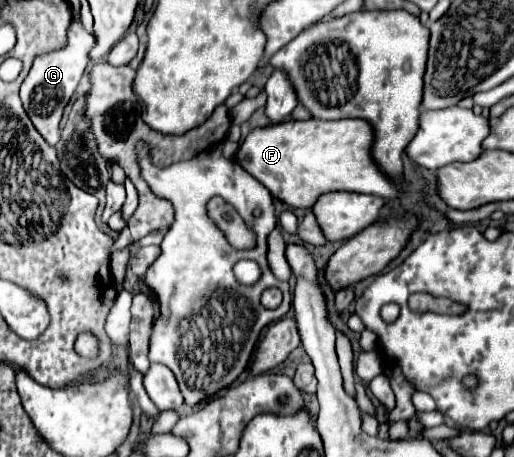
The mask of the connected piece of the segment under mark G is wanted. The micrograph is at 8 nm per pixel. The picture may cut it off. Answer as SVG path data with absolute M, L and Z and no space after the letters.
M72 21L70 29L68 29L68 35L66 35L66 45L62 49L38 55L32 63L32 69L30 69L28 77L24 79L24 83L20 87L20 99L22 99L22 105L24 105L30 121L34 123L38 133L52 147L60 141L62 111L68 105L72 93L76 91L76 87L78 87L78 83L84 75L84 69L90 61L88 51L94 47L94 43L96 43L94 35L88 33L80 21Z

